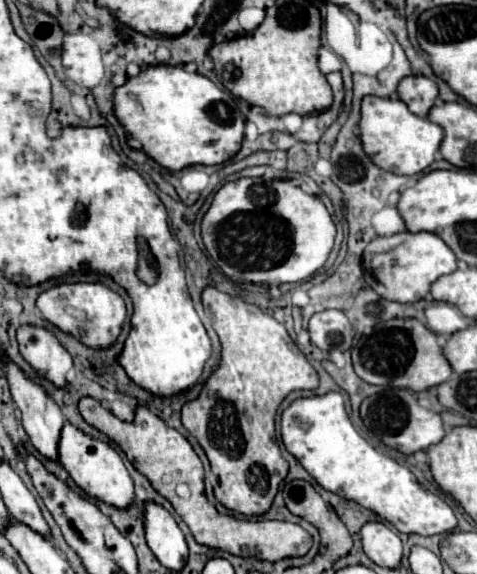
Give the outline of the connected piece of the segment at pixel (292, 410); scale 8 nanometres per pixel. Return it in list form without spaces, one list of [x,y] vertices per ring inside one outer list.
[[[329,391],[325,395],[295,399],[281,415],[281,437],[287,451],[299,459],[305,471],[323,489],[371,509],[399,531],[437,535],[455,529],[457,517],[441,497],[421,487],[405,465],[373,449],[355,431],[341,393]]]

